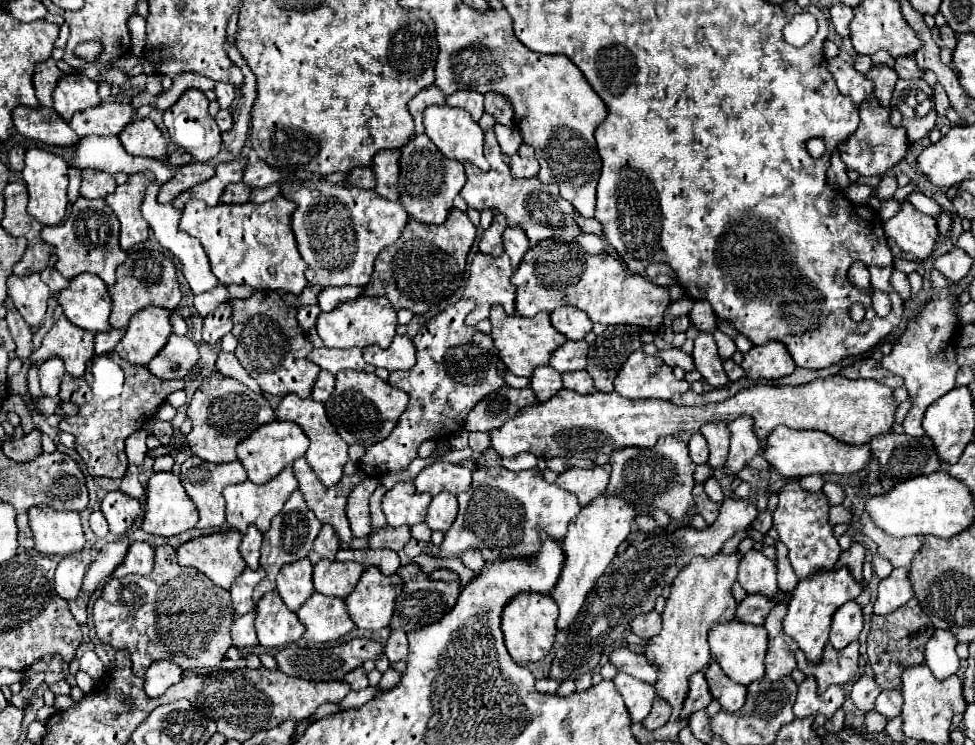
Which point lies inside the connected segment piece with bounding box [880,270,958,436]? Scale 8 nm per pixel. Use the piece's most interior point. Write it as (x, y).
(924, 356)

